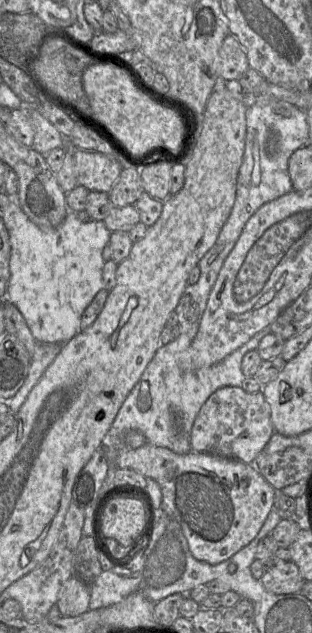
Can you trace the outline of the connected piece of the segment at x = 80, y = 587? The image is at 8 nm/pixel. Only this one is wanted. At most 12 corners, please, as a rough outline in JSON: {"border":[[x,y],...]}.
{"border":[[72,576],[61,589],[61,616],[89,610],[90,586]]}

